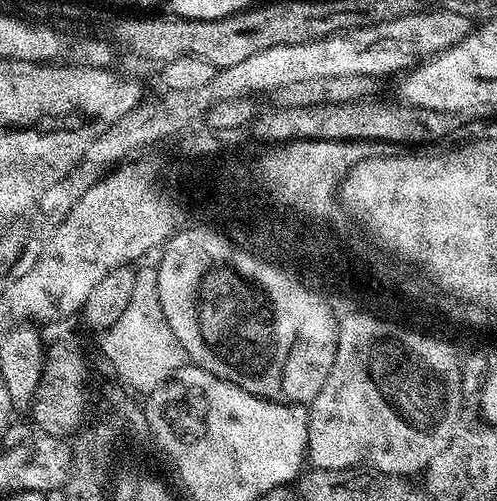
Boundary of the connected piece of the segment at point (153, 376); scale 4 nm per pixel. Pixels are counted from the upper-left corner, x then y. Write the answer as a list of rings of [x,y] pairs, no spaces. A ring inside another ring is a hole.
[[[139,266],[134,276],[136,289],[132,289],[132,301],[128,301],[120,321],[105,328],[102,355],[132,390],[149,393],[168,382],[177,371],[181,371],[187,357],[180,341],[176,341],[176,333],[172,333],[172,325],[168,325],[160,305],[157,266]]]

